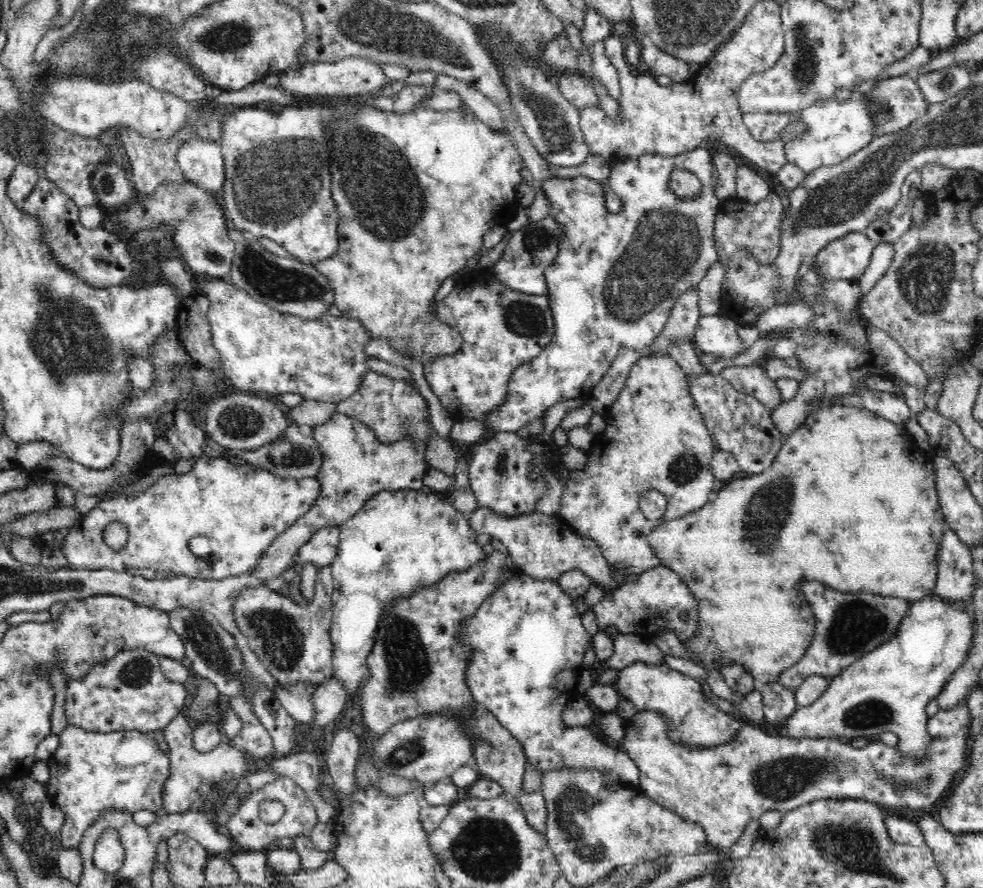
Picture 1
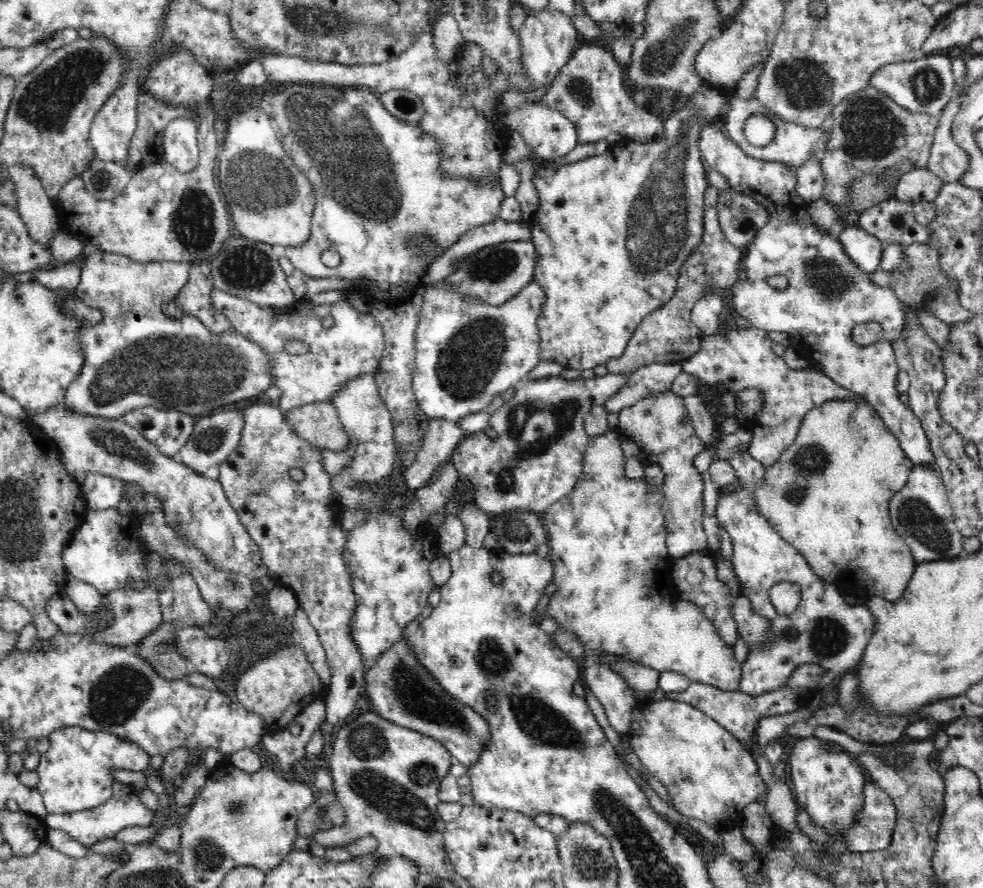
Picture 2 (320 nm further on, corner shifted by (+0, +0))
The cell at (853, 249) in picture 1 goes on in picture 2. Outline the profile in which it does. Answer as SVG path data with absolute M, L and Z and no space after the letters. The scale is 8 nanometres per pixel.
M846 228L840 234L840 243L848 257L867 274L879 269L883 246L881 241L860 228Z

